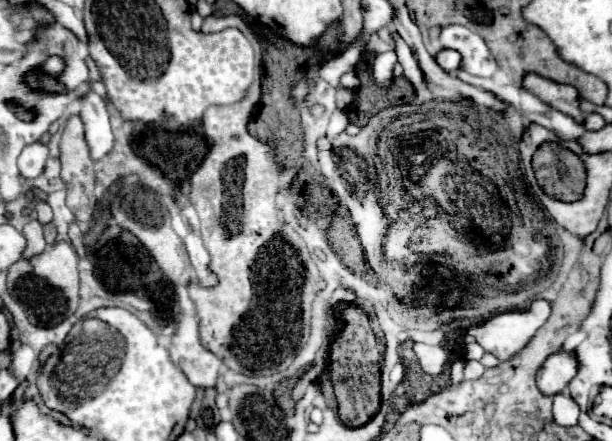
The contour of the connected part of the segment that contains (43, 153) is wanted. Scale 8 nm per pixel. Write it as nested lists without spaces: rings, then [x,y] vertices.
[[[30,143],[22,151],[18,167],[26,179],[36,179],[38,175],[42,175],[46,161],[48,161],[48,147],[44,143]]]

